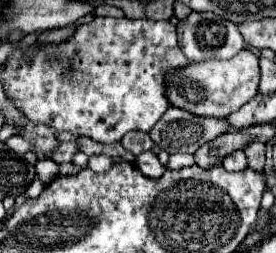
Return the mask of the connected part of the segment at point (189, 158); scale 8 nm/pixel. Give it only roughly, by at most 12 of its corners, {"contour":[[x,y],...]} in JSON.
{"contour":[[175,153],[169,157],[169,169],[195,165],[191,153]]}

